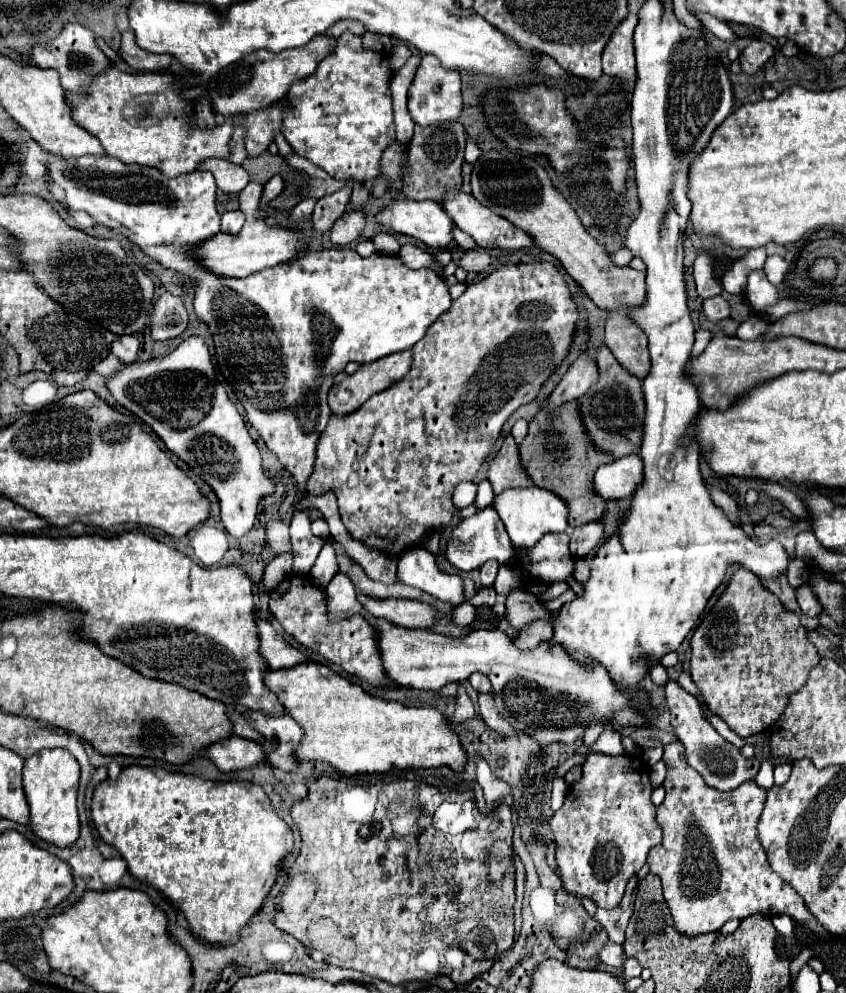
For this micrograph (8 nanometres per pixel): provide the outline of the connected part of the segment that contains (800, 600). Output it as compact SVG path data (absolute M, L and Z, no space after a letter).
M807 584L799 586L799 590L797 590L797 604L799 604L799 608L803 610L803 614L807 614L807 616L811 616L811 618L821 614L821 604L819 604L813 596L815 596L815 594L809 590Z

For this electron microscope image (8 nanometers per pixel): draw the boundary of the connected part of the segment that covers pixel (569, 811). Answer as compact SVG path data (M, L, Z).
M589 752L583 764L583 774L565 796L563 806L553 814L549 826L555 834L557 844L557 866L563 880L565 892L573 896L587 896L599 908L615 908L631 876L645 864L647 852L661 842L661 828L655 820L655 806L651 804L653 786L649 782L649 766L637 756L609 756L601 752Z

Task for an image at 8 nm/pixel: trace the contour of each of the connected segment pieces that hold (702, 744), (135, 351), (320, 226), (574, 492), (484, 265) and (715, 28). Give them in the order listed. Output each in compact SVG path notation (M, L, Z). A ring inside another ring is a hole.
M667 680L665 684L665 694L667 694L667 708L671 712L671 724L675 728L677 738L683 742L685 750L687 750L687 760L689 764L703 776L703 780L717 788L717 790L733 790L737 786L741 786L747 780L753 780L759 772L759 760L757 758L745 758L741 756L739 748L735 748L733 744L729 744L727 740L723 740L717 730L703 718L701 706L695 700L695 696L691 696L689 692L685 692L679 682L675 680ZM719 762L731 762L731 764L719 764Z
M121 336L111 344L111 352L127 364L139 360L139 340L135 336Z
M351 178L351 180L347 180L347 184L339 192L323 196L323 198L317 200L315 210L313 210L315 230L327 232L333 226L333 222L343 214L343 208L347 208L349 198L351 198L351 186L353 184L355 184L355 180Z
M567 402L555 410L549 410L547 404L541 406L541 410L535 414L535 418L529 422L529 432L525 436L525 440L519 446L521 450L521 464L527 470L527 474L531 476L533 484L545 490L555 492L559 498L563 498L569 506L569 526L583 526L587 522L597 522L603 518L603 514L607 512L607 502L593 490L593 472L607 462L613 462L615 456L607 454L605 450L599 450L593 442L591 436L587 434L587 428L583 426L583 418L579 414L579 402Z
M471 250L471 252L465 252L463 258L461 258L461 268L465 268L467 272L485 272L491 264L491 256L485 252L485 250Z
M697 12L695 16L700 20L704 27L709 29L720 40L731 42L736 38L728 24L717 20L710 14Z

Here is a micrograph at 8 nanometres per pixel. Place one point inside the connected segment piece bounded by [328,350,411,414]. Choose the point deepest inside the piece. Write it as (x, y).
(372, 378)

